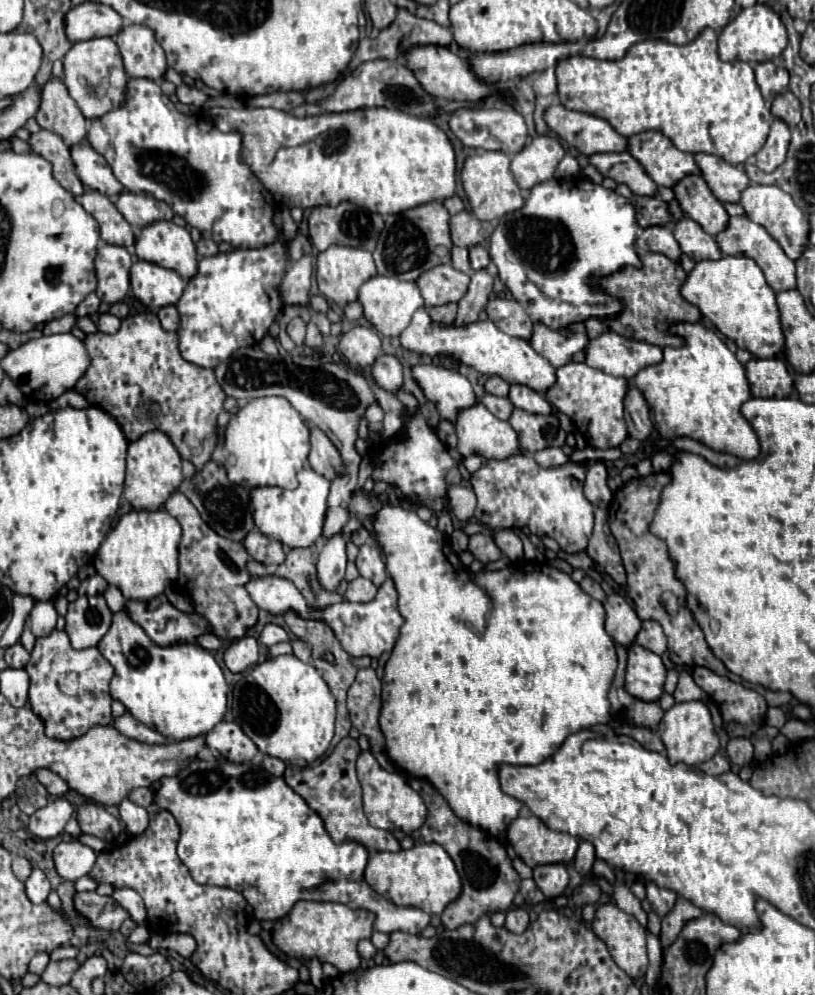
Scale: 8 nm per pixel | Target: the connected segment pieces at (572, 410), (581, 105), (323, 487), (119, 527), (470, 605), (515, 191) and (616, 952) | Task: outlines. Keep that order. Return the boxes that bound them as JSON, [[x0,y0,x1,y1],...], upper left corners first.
[[545,363,627,449],[557,27,775,165],[251,467,329,547],[95,509,181,601],[375,505,617,835],[461,151,523,221],[593,903,647,979]]

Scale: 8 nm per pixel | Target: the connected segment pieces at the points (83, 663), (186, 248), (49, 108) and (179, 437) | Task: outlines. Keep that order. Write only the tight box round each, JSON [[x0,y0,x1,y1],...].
[[25,629,113,741],[135,221,197,279],[35,77,87,147],[75,313,227,469]]

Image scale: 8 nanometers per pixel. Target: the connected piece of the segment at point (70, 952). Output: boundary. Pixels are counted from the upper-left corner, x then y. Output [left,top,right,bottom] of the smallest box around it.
[51,947,79,961]

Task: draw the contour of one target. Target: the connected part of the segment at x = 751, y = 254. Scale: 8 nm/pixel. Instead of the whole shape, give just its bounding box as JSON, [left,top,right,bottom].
[715,215,795,293]

